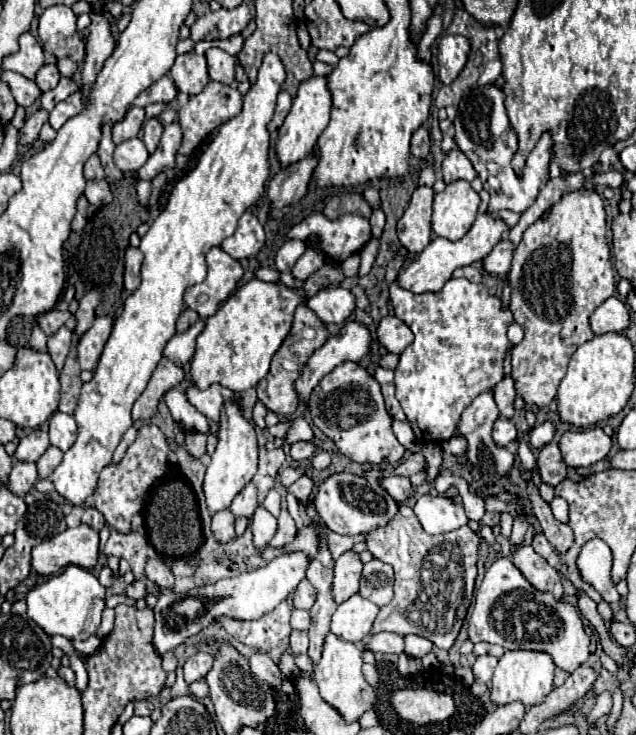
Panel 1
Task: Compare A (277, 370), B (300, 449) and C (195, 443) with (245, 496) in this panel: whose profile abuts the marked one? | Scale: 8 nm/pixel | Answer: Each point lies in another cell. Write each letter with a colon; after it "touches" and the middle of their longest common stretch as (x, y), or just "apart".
A: apart
B: apart
C: apart

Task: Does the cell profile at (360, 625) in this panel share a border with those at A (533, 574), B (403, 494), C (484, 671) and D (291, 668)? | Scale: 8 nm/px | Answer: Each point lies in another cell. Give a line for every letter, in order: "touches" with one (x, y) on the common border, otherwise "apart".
A: apart
B: apart
C: apart
D: apart

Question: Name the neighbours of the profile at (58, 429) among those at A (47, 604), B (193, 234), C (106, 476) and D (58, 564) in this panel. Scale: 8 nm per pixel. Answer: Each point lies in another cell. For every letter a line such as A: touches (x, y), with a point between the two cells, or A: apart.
A: apart
B: touches (76, 434)
C: apart
D: apart

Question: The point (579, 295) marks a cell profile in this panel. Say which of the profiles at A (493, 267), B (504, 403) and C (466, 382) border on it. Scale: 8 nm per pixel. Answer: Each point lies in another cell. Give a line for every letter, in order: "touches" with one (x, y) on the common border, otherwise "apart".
A: touches (511, 260)
B: touches (514, 385)
C: touches (512, 314)

